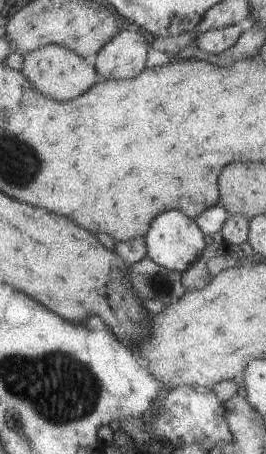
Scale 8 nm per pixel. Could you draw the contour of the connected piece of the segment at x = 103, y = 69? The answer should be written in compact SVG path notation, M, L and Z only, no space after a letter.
M123 29L92 58L97 73L108 80L126 80L139 75L146 68L150 40L139 29Z

